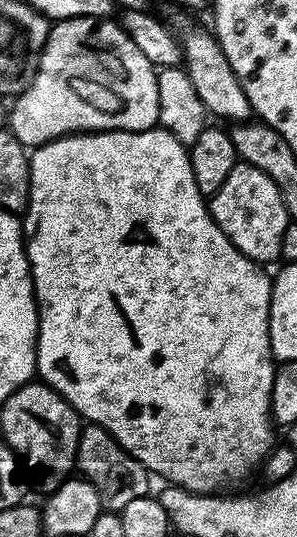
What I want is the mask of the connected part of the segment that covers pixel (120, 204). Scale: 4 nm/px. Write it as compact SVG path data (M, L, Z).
M155 126L143 132L76 132L73 136L61 136L47 144L41 144L39 148L29 153L30 157L30 201L24 213L24 239L26 241L26 257L30 263L30 273L34 279L34 300L38 304L38 370L37 375L41 383L57 390L69 404L83 406L82 404L107 404L110 408L118 408L119 437L139 436L142 439L142 452L140 459L147 470L154 468L171 468L174 471L173 483L180 488L186 488L190 492L199 494L218 494L223 490L230 490L233 484L246 480L254 472L254 467L265 461L270 449L275 447L274 431L276 425L270 415L270 399L274 389L274 374L276 361L270 349L268 330L270 329L270 285L271 277L266 276L267 269L261 264L255 264L220 230L220 226L214 221L210 212L207 197L202 195L200 186L196 186L196 174L192 174L192 162L188 148L178 141L168 129Z

